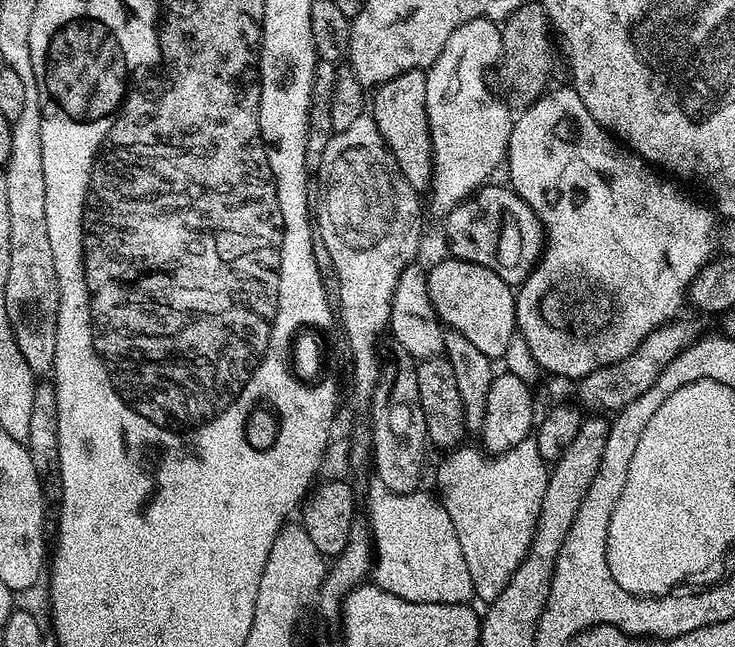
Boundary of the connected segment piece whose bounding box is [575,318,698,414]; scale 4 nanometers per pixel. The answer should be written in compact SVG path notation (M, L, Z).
M677 318L660 328L655 328L642 340L634 354L582 377L578 382L577 388L580 389L576 392L577 398L575 397L579 407L584 410L589 408L587 411L592 414L615 414L630 406L634 398L642 398L642 394L646 394L646 390L654 386L658 374L662 374L662 370L666 370L666 366L670 366L670 362L678 358L681 350L689 348L698 339L695 326L684 319Z

